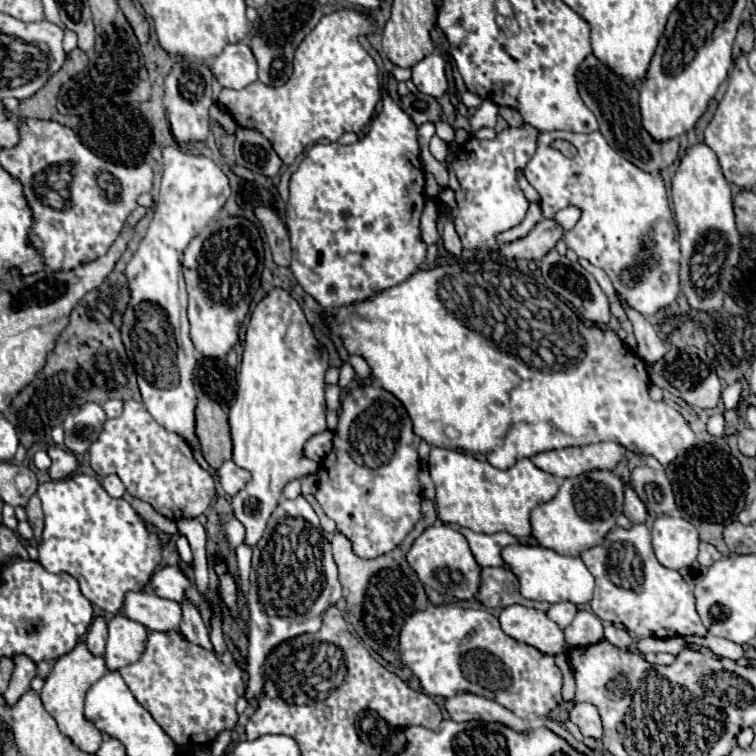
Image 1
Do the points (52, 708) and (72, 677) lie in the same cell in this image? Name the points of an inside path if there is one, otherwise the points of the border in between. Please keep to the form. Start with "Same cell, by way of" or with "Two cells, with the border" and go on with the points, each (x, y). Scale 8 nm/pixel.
Same cell, by way of (61, 690)

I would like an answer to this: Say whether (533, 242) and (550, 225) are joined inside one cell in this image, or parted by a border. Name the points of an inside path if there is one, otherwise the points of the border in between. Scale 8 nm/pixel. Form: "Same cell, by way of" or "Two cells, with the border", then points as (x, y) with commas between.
Same cell, by way of (540, 229)

